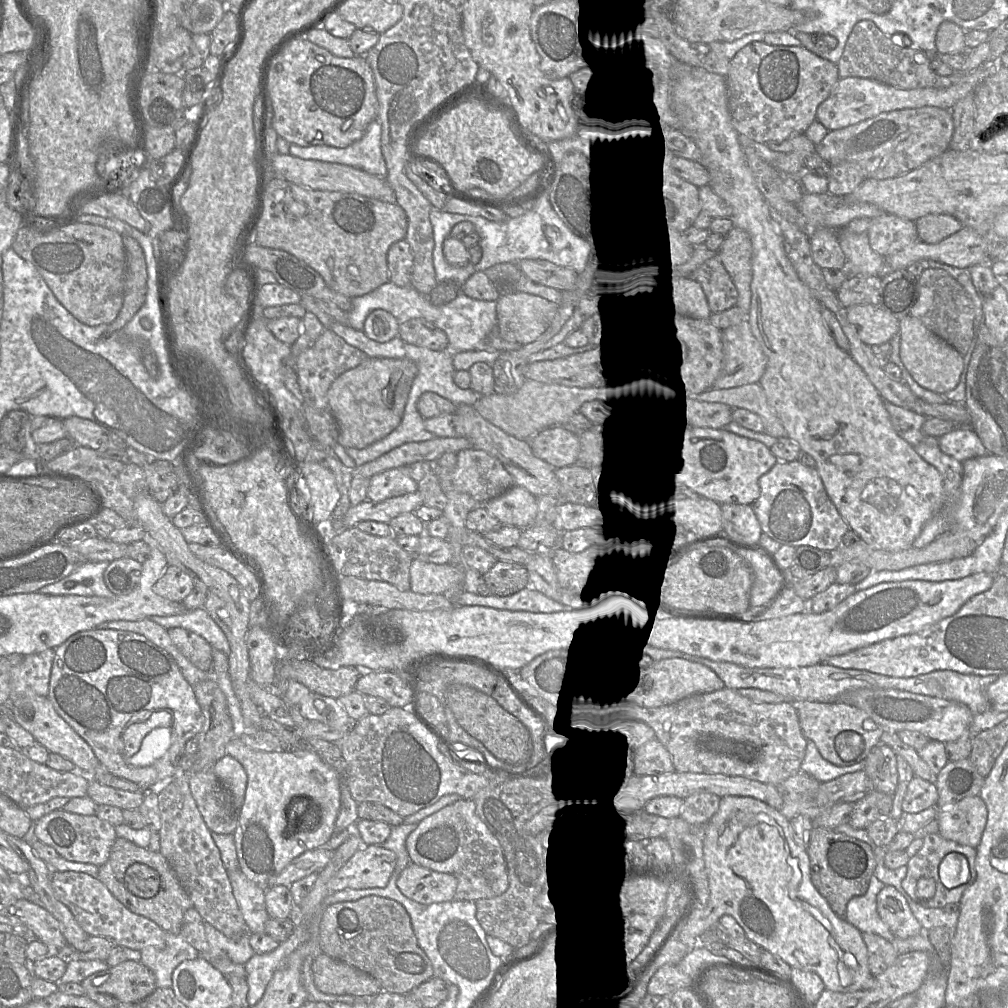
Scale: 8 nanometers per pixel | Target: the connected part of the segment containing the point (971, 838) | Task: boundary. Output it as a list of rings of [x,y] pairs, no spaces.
[[[980,795],[970,796],[940,809],[937,820],[943,838],[976,848],[987,824],[988,810]]]

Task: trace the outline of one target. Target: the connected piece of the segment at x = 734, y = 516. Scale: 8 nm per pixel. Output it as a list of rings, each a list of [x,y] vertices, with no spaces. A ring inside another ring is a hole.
[[[723,504],[723,534],[735,543],[747,546],[762,546],[759,543],[762,528],[755,515],[753,505]]]

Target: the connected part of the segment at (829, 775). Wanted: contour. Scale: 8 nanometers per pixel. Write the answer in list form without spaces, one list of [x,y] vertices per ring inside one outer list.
[[[807,740],[805,757],[800,770],[814,777],[819,782],[828,782],[841,775],[864,770],[866,759],[850,766],[836,766],[825,760],[812,740]]]

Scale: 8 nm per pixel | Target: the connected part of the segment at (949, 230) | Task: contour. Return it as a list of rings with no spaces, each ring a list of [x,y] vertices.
[[[927,214],[916,221],[918,238],[929,244],[935,244],[958,232],[961,222],[949,214]]]

